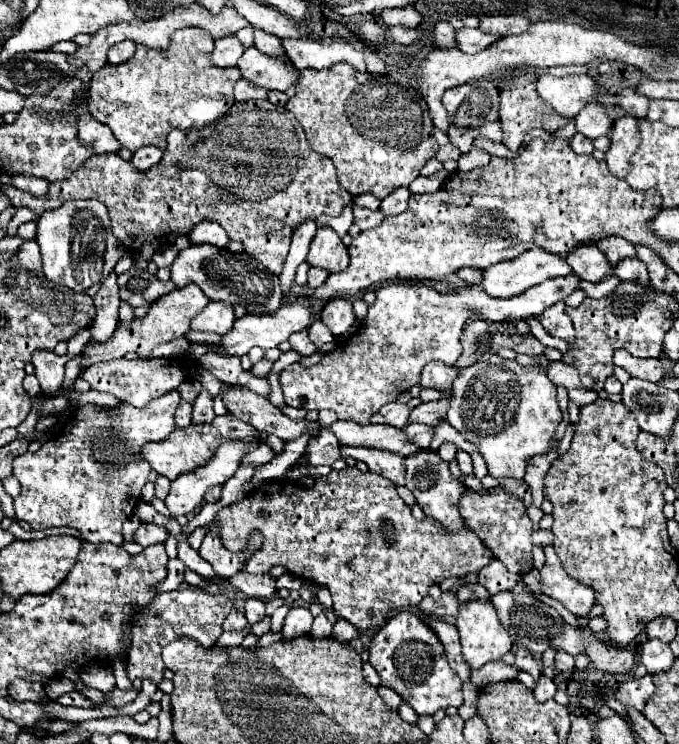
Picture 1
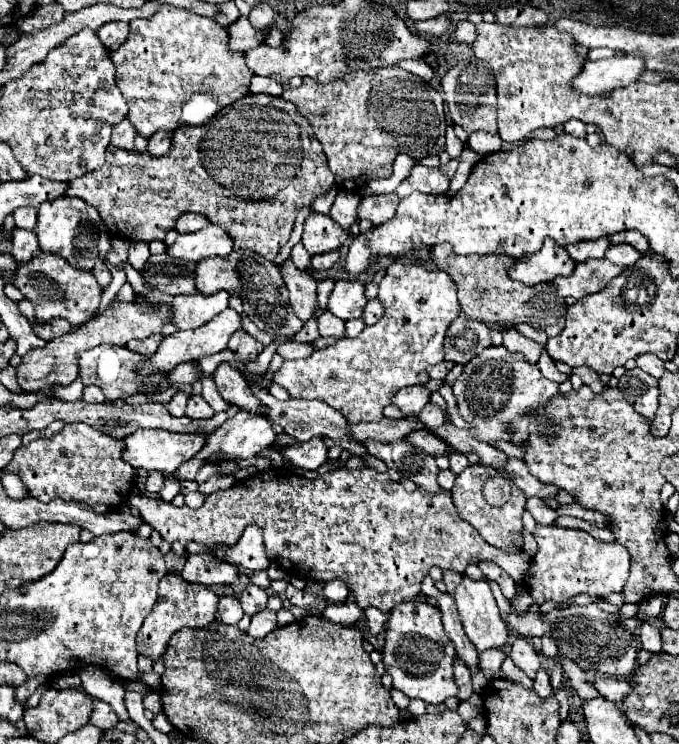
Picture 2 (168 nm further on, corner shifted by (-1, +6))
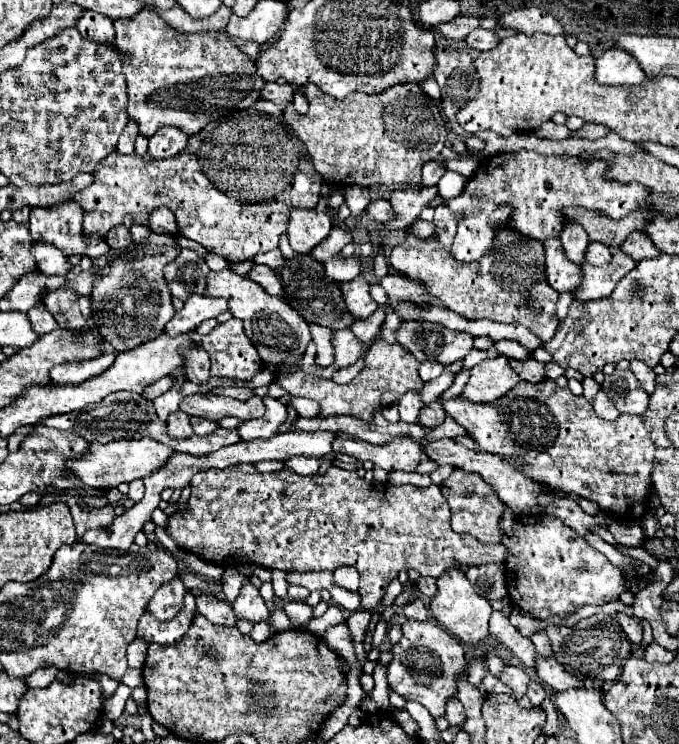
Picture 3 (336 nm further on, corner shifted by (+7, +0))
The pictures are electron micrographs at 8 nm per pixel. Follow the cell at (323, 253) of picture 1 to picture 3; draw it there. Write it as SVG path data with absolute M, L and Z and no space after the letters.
M297 209L289 215L287 237L295 253L307 255L317 243L321 243L329 235L331 227L333 223L329 213L315 209Z

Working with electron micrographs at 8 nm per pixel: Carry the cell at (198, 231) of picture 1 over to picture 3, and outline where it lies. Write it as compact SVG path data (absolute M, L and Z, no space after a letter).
M155 209L149 215L147 227L155 233L177 233L177 221L175 215L167 209Z

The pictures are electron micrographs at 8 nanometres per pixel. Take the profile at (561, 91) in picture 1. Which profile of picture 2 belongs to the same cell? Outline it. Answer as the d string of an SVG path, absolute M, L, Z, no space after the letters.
M621 55L601 61L587 61L579 75L573 77L573 89L583 95L611 93L639 79L645 69L639 55Z

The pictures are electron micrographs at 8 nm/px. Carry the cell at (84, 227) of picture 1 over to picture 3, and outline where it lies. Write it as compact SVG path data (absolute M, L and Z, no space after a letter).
M69 199L55 207L35 207L31 209L29 229L35 243L53 243L69 255L83 255L83 209L79 203Z

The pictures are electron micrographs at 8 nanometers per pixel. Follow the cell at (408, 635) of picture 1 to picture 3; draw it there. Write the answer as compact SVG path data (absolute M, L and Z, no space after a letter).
M405 621L401 629L401 641L391 647L393 661L387 667L389 685L401 697L421 703L435 719L443 717L447 699L455 697L455 679L459 679L463 665L467 667L463 645L433 621Z

